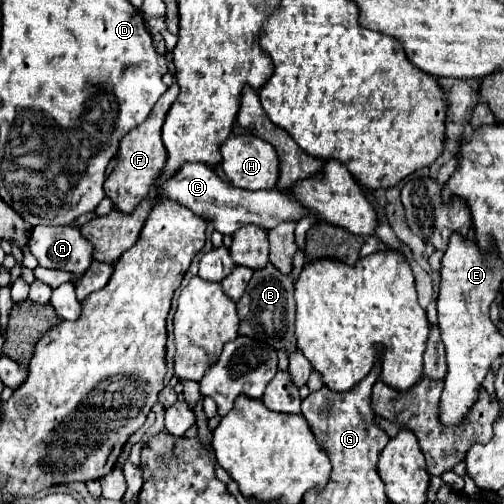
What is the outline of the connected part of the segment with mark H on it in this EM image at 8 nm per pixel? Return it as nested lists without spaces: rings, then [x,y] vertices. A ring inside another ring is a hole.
[[[231,135],[223,145],[221,145],[221,165],[227,175],[227,179],[249,191],[259,191],[259,189],[273,189],[277,187],[279,181],[279,157],[277,151],[269,141],[263,141],[255,135]]]

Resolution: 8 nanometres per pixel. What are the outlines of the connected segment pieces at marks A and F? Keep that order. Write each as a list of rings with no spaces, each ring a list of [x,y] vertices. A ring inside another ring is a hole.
[[[39,225],[31,231],[29,251],[41,267],[73,271],[77,277],[93,263],[93,245],[81,237],[77,225]]]
[[[173,81],[173,85],[169,85],[169,89],[155,103],[147,121],[143,125],[139,125],[137,129],[129,131],[121,139],[119,151],[117,151],[117,157],[115,157],[115,169],[105,181],[105,193],[111,197],[115,209],[131,213],[139,205],[139,201],[149,193],[157,173],[163,169],[163,165],[167,161],[167,151],[165,151],[163,139],[161,139],[161,129],[163,129],[165,115],[167,115],[171,103],[177,99],[177,95],[179,95],[179,85],[177,85],[177,81]]]

